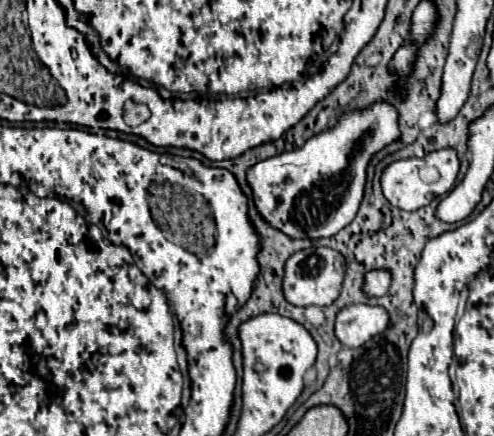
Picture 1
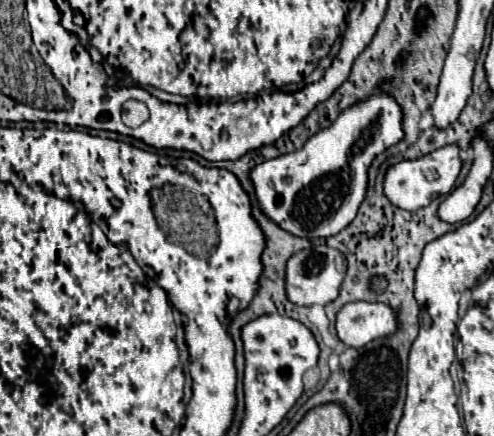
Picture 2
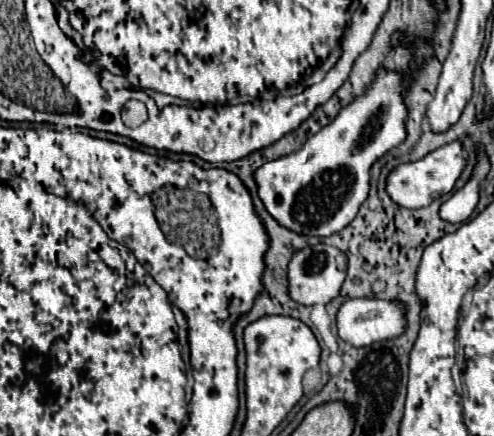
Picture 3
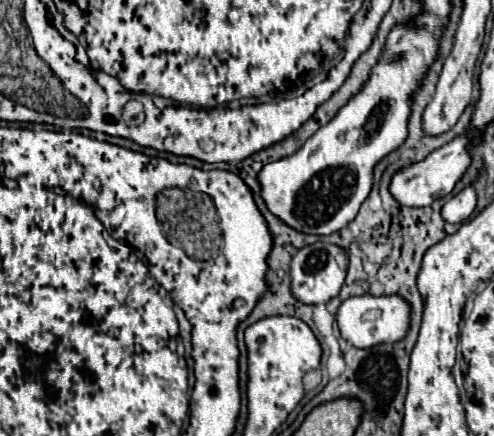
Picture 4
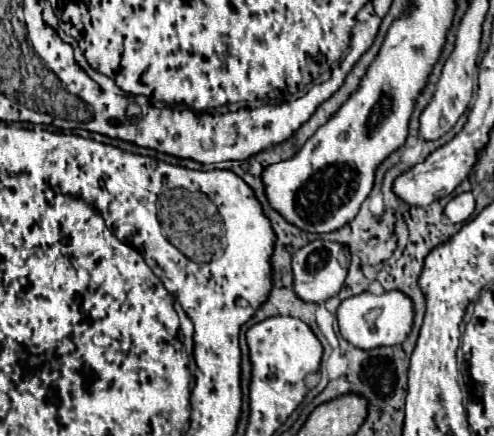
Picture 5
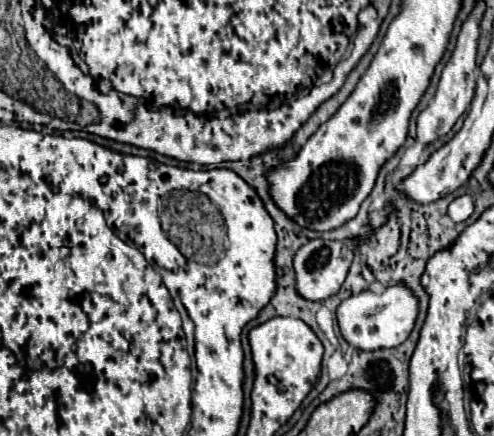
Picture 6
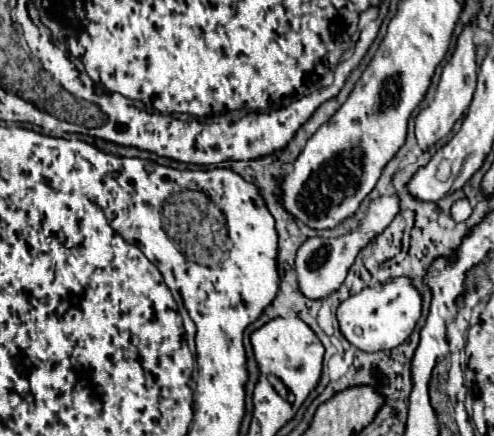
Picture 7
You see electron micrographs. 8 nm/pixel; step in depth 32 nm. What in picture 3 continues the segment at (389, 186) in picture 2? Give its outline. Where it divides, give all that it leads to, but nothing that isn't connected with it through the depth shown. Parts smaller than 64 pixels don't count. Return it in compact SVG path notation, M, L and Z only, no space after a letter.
M454 140L434 152L430 152L428 156L424 156L418 162L410 162L410 164L402 164L398 166L390 176L388 176L388 184L386 190L390 194L390 198L404 208L424 208L432 202L432 198L440 198L448 192L452 192L456 180L460 178L460 174L466 168L466 156L464 156L464 148L460 144L460 140Z

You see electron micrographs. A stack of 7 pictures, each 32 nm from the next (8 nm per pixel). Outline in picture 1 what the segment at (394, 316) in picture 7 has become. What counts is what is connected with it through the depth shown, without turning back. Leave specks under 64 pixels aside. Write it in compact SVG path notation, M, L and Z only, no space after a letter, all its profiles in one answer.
M348 304L336 316L336 338L348 348L360 348L372 336L386 332L392 326L388 310L384 306Z

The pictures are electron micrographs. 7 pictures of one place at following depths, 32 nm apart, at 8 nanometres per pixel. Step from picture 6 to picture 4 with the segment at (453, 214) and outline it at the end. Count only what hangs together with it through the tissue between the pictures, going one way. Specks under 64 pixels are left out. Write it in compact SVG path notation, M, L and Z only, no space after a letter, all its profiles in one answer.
M470 186L444 204L442 218L452 224L466 222L470 218L470 214L474 212L474 208L476 208L476 194L474 194L474 188Z

